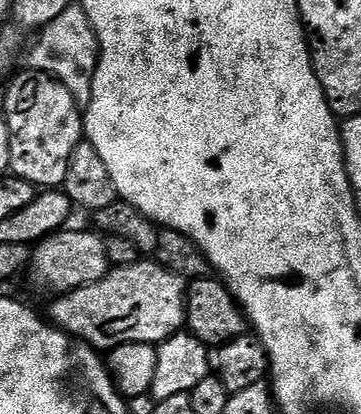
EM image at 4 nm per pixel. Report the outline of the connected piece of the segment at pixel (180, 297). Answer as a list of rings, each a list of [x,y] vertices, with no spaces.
[[[141,259],[132,265],[112,268],[105,279],[70,289],[56,298],[51,305],[50,324],[87,342],[96,351],[110,351],[125,343],[158,346],[185,325],[187,294],[184,278],[155,259]]]

